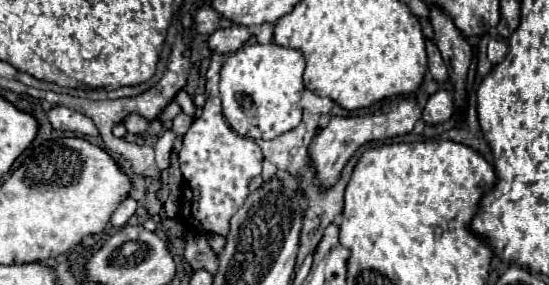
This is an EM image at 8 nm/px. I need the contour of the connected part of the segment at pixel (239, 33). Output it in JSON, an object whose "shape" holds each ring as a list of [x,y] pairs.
{"shape":[[[230,26],[230,28],[220,28],[214,34],[208,36],[208,48],[220,54],[230,54],[236,52],[244,42],[250,40],[250,30],[242,28],[242,26]]]}

